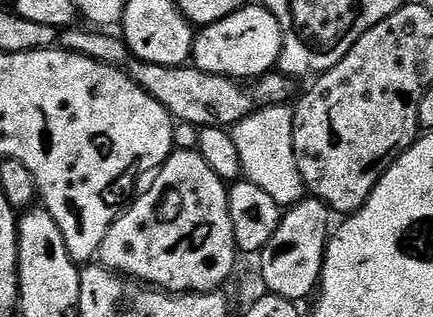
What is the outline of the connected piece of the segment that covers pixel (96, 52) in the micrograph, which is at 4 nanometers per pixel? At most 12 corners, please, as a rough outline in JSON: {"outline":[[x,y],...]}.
{"outline":[[60,32],[56,46],[129,78],[178,124],[232,129],[294,98],[274,69],[244,91],[198,67],[131,58],[120,34]]}

